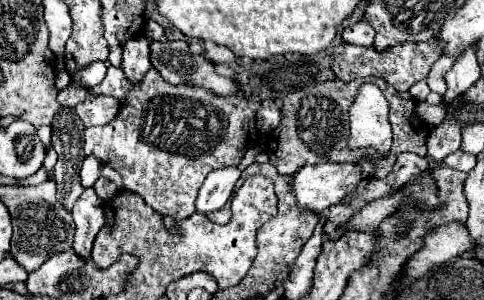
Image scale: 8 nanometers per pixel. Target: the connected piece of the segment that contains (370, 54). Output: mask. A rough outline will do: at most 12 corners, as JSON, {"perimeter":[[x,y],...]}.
{"perimeter":[[439,39],[383,53],[343,43],[331,63],[345,83],[383,77],[397,91],[425,79]]}

